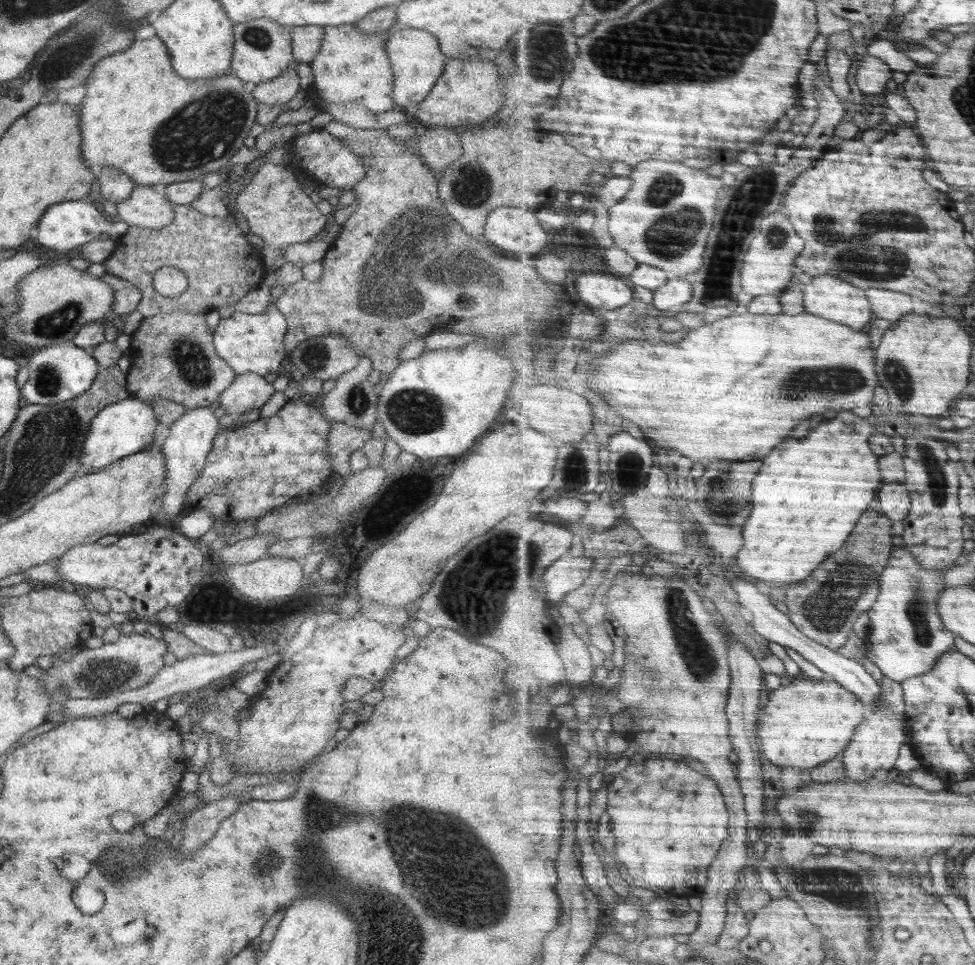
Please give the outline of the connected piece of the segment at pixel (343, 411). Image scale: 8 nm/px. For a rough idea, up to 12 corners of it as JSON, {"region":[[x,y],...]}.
{"region":[[361,358],[325,394],[321,414],[331,423],[373,430],[378,394]]}

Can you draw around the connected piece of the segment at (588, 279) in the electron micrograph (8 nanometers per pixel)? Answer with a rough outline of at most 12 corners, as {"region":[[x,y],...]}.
{"region":[[582,274],[580,298],[616,310],[636,291],[612,274]]}

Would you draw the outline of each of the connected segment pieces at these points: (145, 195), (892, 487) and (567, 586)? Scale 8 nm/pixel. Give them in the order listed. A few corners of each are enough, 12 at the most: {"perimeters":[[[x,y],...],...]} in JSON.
{"perimeters":[[[138,184],[117,205],[122,222],[160,230],[174,221],[173,203]],[[885,484],[877,505],[894,521],[912,512],[911,492],[904,484]],[[566,554],[546,570],[556,606],[578,590],[597,559]]]}

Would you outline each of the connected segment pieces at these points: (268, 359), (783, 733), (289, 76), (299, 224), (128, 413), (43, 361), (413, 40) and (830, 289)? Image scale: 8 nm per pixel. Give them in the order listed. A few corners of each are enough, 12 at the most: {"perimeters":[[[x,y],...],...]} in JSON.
{"perimeters":[[[266,312],[221,317],[213,346],[234,374],[266,376],[288,358],[288,322]],[[793,678],[758,730],[778,766],[840,756],[869,710],[836,681]],[[293,61],[280,76],[251,86],[258,105],[282,106],[301,90]],[[268,160],[233,197],[266,270],[328,224],[290,168]],[[132,396],[92,418],[83,474],[148,448],[158,423]],[[42,348],[21,393],[53,405],[92,387],[101,369],[83,349]],[[403,26],[388,36],[393,96],[422,102],[447,60],[436,38]],[[834,276],[803,289],[807,312],[867,330],[868,292]]]}

